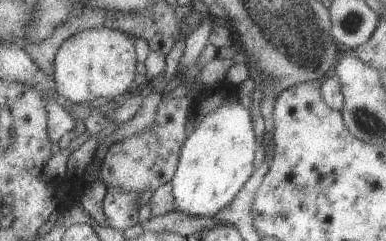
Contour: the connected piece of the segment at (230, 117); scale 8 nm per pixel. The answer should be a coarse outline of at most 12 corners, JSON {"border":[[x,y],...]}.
{"border":[[229,88],[181,146],[174,210],[213,217],[252,175],[251,110]]}

